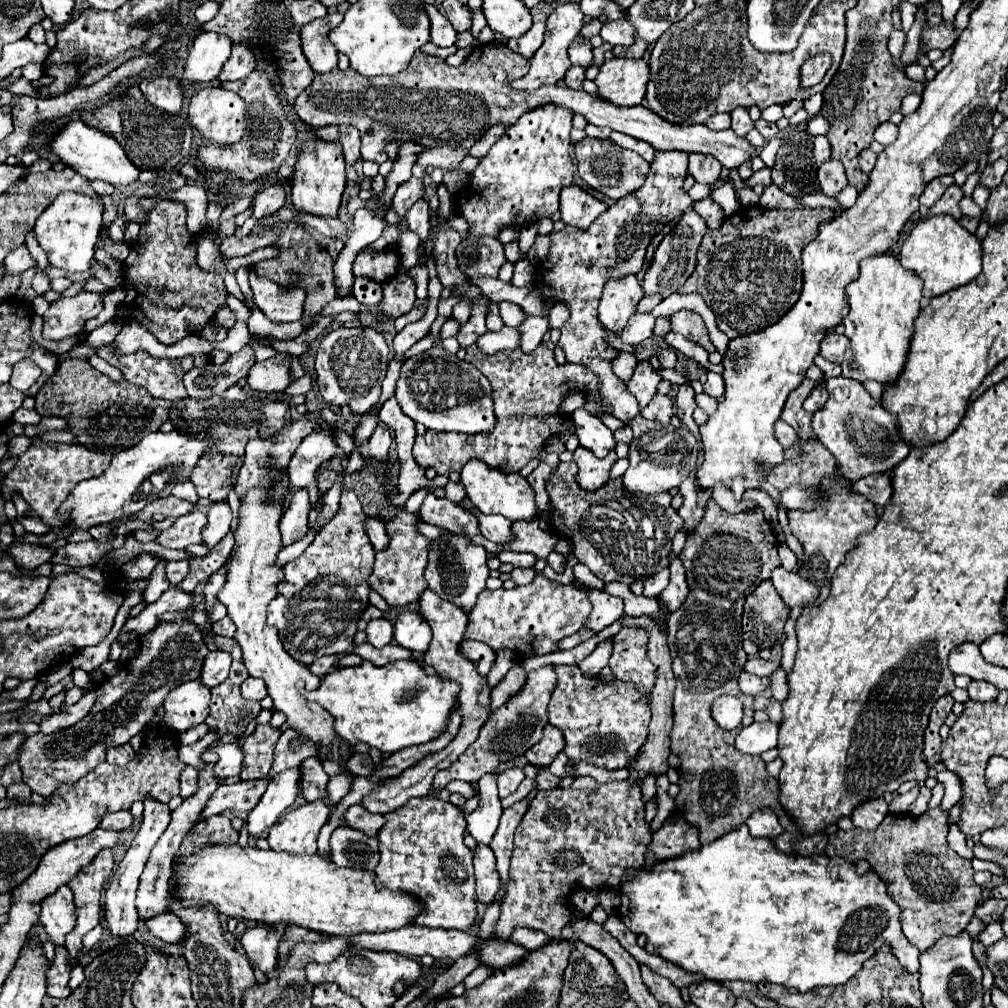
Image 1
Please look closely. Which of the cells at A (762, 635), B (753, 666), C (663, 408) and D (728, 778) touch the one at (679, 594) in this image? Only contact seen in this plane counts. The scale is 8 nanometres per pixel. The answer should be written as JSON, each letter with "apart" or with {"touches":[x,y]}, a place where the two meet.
{"A":"apart","B":"apart","C":"apart","D":{"touches":[686,582]}}

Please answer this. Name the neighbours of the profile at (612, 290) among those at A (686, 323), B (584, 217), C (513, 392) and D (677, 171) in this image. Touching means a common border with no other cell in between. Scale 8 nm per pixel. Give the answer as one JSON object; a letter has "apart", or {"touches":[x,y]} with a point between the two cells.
{"A":"apart","B":"apart","C":"apart","D":{"touches":[602,293]}}

